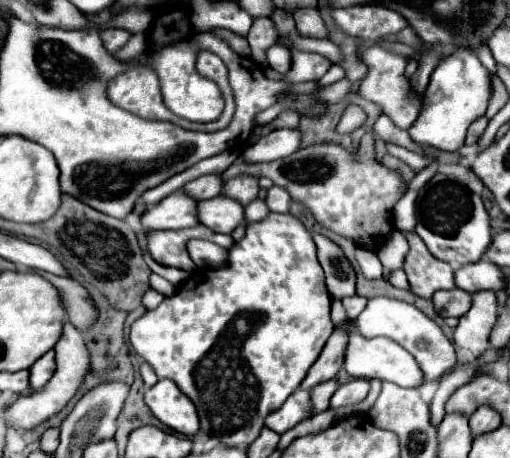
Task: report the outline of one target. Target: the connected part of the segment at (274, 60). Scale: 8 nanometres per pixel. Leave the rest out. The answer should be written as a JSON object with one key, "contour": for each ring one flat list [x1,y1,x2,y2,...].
{"contour":[[278,43,266,49,266,59,268,59,270,69,274,69,278,73,286,73,290,67,290,51]]}

